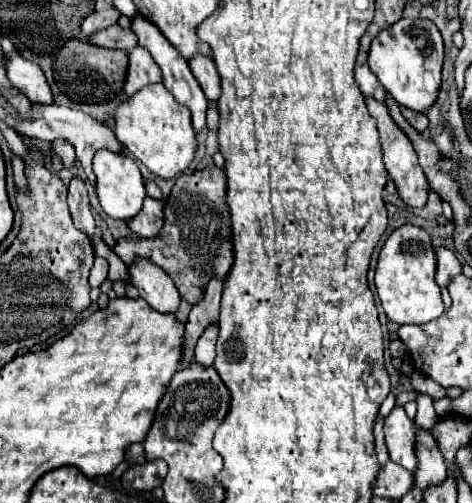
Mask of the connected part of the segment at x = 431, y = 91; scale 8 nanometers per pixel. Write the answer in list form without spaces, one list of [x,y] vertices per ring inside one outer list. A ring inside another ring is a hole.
[[[400,19],[388,29],[380,31],[372,45],[368,65],[384,91],[400,105],[424,113],[438,97],[440,67],[444,59],[444,43],[432,21],[426,19]]]

